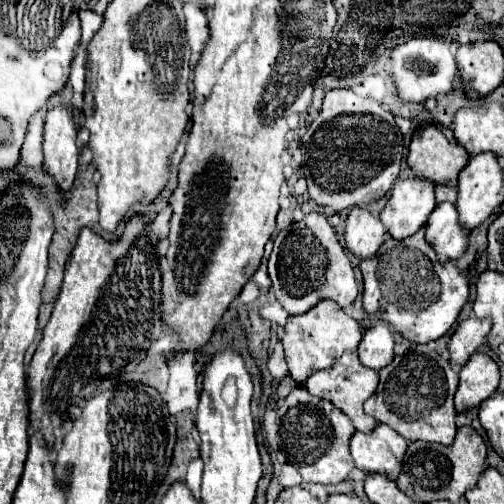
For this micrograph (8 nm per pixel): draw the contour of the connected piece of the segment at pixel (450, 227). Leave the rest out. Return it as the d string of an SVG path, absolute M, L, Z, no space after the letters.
M442 202L426 224L426 240L434 246L438 260L456 260L468 248L468 230L460 224L456 206Z

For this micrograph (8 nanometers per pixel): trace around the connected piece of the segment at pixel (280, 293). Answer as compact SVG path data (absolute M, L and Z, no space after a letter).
M310 212L300 222L292 222L288 228L278 232L268 260L268 274L278 302L290 314L304 314L326 298L338 302L342 308L348 308L358 296L348 252L340 244L336 230L320 212Z

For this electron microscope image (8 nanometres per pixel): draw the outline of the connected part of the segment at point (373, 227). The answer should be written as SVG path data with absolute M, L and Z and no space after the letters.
M352 208L346 218L344 240L348 252L358 258L370 258L378 252L380 244L386 240L386 228L378 216L364 208Z

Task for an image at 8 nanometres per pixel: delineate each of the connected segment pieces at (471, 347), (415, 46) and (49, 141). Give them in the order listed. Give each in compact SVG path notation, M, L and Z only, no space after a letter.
M466 318L458 324L458 328L452 334L452 340L448 344L450 362L452 364L466 364L468 358L478 350L478 346L486 340L490 332L492 320L480 320L480 318Z
M414 38L406 44L400 44L392 52L392 78L396 92L406 102L424 102L430 96L446 94L452 90L458 76L458 66L454 50L448 42L440 38Z
M56 104L46 112L44 128L44 166L56 178L62 190L72 188L78 170L78 130L74 124L74 114L64 104Z

